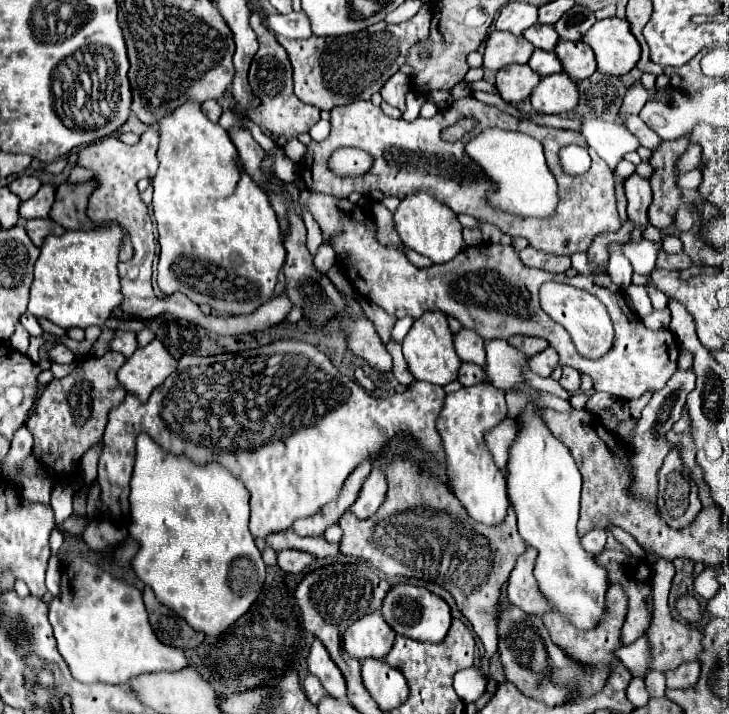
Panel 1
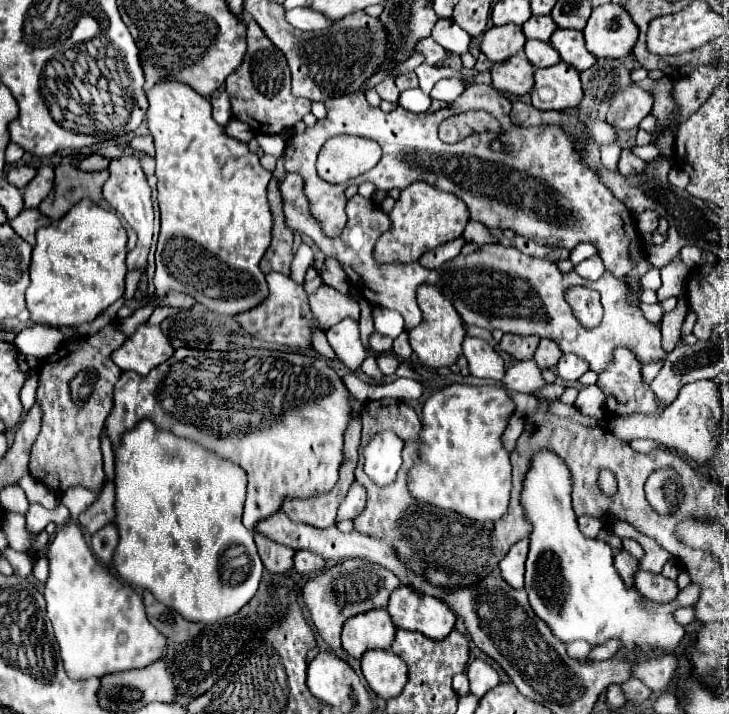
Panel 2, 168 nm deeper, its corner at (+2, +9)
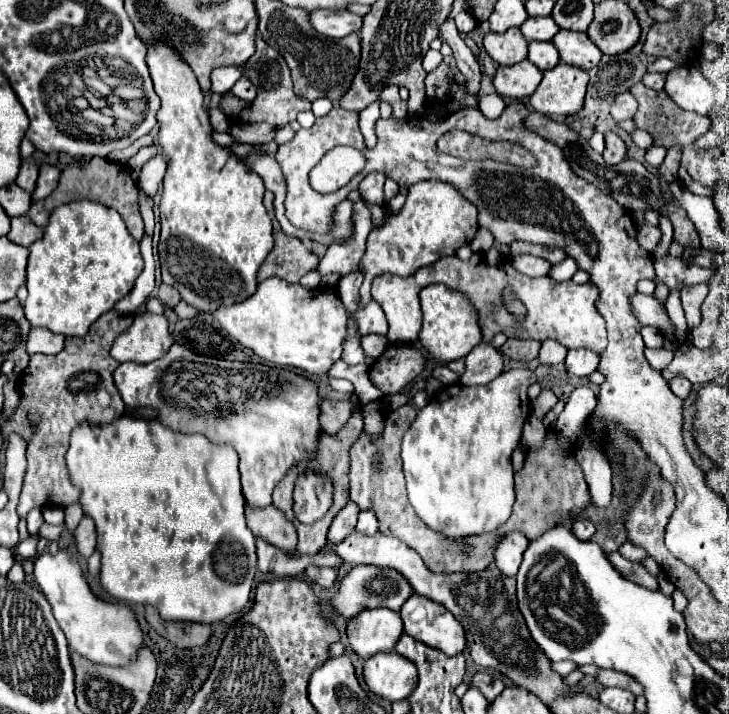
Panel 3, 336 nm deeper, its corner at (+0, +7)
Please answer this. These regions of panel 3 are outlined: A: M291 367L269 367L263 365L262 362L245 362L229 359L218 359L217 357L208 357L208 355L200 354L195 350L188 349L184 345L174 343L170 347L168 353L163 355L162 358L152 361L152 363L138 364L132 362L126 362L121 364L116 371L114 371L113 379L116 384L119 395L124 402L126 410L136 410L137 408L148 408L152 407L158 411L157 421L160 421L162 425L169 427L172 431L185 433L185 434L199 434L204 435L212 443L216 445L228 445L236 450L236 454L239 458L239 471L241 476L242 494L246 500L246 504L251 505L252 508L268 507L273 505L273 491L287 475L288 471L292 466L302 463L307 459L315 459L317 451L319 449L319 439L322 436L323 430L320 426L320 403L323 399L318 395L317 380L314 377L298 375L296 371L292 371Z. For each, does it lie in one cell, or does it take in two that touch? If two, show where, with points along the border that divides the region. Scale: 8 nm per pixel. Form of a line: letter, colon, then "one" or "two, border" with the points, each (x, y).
A: one

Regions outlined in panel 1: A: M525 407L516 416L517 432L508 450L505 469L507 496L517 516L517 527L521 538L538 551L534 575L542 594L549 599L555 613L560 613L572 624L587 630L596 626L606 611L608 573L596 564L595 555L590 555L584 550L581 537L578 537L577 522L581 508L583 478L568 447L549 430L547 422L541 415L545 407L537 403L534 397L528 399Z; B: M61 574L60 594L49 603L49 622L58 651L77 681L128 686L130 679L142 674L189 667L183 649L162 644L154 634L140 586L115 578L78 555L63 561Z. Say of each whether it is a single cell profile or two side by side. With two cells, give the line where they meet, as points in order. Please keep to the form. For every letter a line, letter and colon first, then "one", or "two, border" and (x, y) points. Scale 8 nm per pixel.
A: one
B: one

